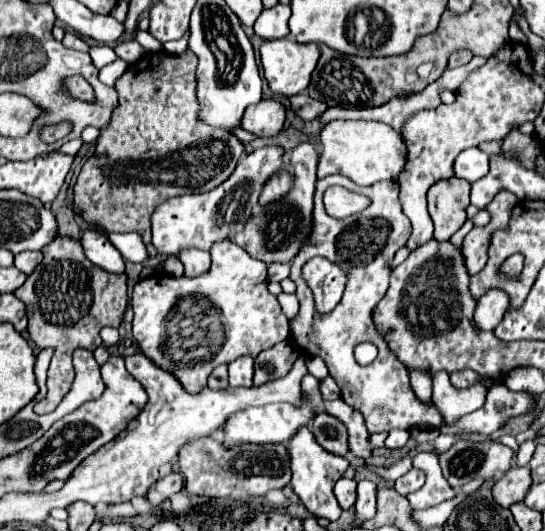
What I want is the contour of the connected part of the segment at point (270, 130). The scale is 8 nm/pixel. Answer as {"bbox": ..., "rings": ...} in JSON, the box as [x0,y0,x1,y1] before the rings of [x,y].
{"bbox":[243,99,285,137],"rings":[[[263,99],[247,107],[243,115],[243,129],[257,137],[273,137],[283,129],[285,107],[275,99]]]}

